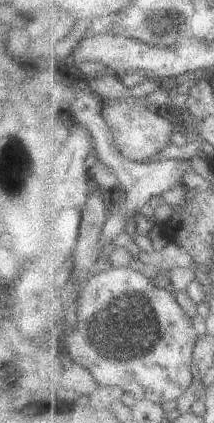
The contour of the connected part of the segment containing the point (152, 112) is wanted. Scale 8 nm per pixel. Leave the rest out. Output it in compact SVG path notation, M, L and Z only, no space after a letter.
M134 99L106 101L103 108L102 116L114 134L113 149L139 163L148 163L152 156L160 156L158 153L161 149L172 144L174 133L181 129L162 110Z

